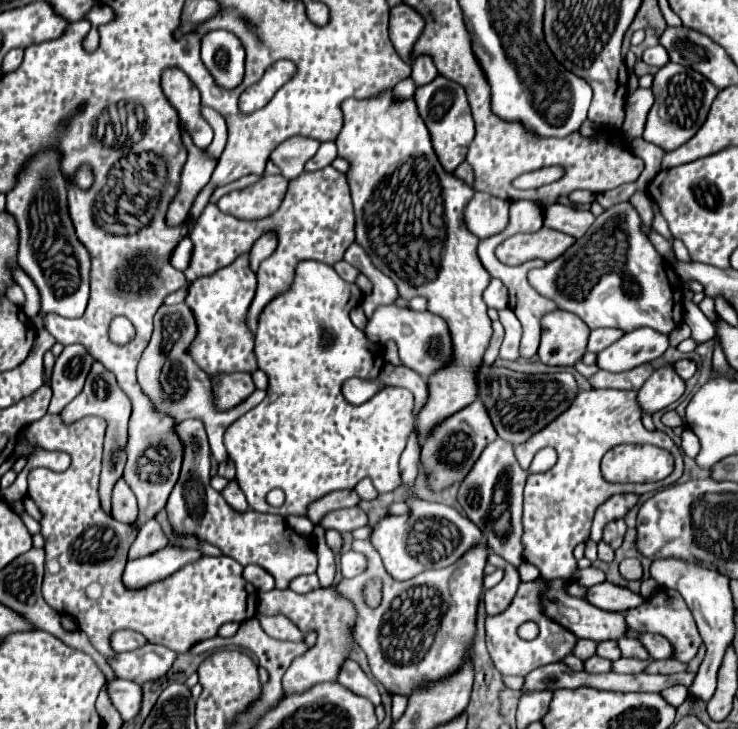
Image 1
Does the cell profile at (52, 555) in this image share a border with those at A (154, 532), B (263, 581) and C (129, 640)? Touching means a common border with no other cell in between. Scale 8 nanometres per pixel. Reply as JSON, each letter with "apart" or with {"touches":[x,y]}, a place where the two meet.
{"A":{"touches":[132,543]},"B":{"touches":[252,586]},"C":{"touches":[120,629]}}

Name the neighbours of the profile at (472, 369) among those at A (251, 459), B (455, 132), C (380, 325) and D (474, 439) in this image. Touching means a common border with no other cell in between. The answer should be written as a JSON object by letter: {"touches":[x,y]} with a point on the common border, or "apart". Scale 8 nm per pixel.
{"A":{"touches":[414,421]},"B":{"touches":[430,138]},"C":{"touches":[449,337]},"D":{"touches":[449,417]}}

